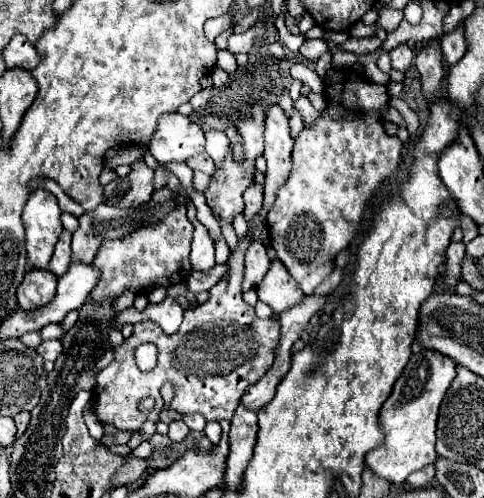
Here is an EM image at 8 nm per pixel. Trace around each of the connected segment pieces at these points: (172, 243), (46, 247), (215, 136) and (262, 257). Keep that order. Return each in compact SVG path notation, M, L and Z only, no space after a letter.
M177 206L163 220L141 226L121 240L105 240L93 260L93 266L101 272L101 278L89 294L89 302L113 302L125 290L131 290L133 294L149 294L159 286L167 288L185 280L193 270L189 262L191 240L193 224L187 220L185 206Z
M47 190L31 192L23 208L27 260L37 268L47 268L57 238L63 230L57 198Z
M205 132L207 144L205 150L207 154L215 160L215 168L221 168L221 160L225 158L225 154L229 152L229 138L225 136L225 132Z
M251 240L249 242L249 248L245 252L245 280L242 283L243 291L251 290L251 288L257 288L259 282L263 280L265 272L269 270L269 256L267 256L267 250L261 242L257 240Z

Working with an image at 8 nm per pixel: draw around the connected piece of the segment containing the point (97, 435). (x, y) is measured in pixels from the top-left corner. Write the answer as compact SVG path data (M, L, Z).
M87 404L87 408L85 408L85 422L87 422L89 434L91 434L97 442L103 442L103 426L101 426L101 422L97 422L95 416L93 416L93 404Z

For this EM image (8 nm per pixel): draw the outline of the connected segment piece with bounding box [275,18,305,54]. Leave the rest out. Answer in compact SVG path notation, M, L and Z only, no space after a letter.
M277 18L275 28L277 28L277 32L279 32L281 42L283 42L283 44L293 52L293 54L297 54L297 52L299 52L299 48L301 48L301 44L305 42L305 34L297 34L297 36L289 34L289 32L287 32L287 28L285 28L285 24L283 24L283 18Z

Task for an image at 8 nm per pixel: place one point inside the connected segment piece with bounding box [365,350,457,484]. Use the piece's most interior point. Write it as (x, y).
(409, 416)

